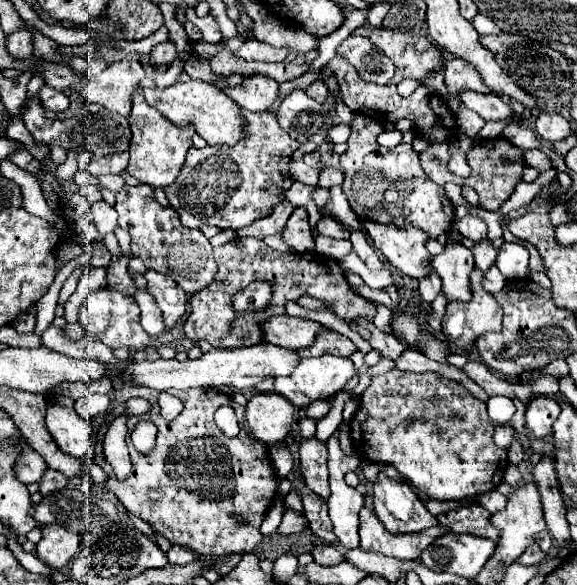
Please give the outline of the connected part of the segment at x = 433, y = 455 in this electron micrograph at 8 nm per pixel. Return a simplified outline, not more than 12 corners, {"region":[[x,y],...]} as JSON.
{"region":[[439,373],[375,375],[355,455],[431,499],[493,491],[507,451]]}

